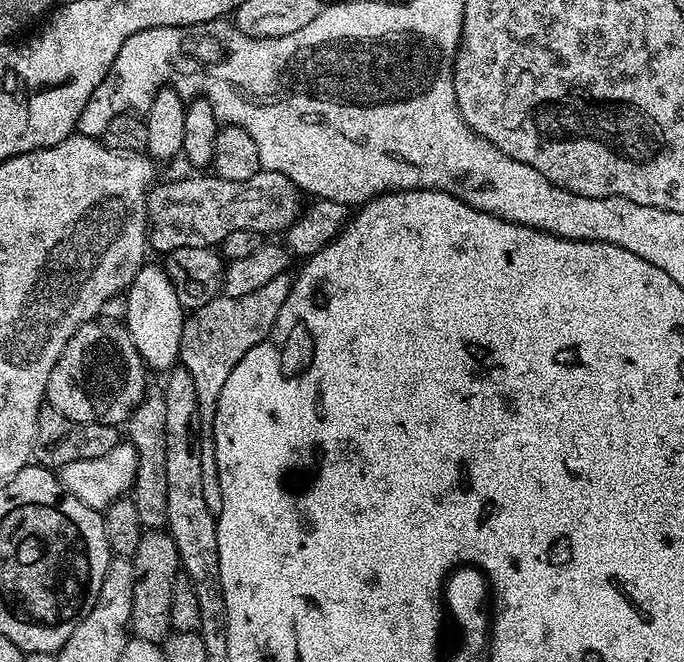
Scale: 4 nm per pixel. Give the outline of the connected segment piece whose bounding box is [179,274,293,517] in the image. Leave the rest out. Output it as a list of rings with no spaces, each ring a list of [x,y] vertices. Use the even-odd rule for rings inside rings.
[[[285,274],[266,282],[266,286],[258,286],[258,290],[250,290],[250,294],[241,296],[221,294],[216,299],[206,302],[206,306],[195,309],[185,319],[179,363],[188,371],[190,378],[194,378],[194,390],[198,393],[202,490],[206,497],[206,506],[210,506],[212,516],[219,516],[222,510],[222,486],[218,482],[213,440],[218,394],[222,394],[222,386],[226,386],[230,370],[234,370],[234,366],[238,366],[238,362],[242,362],[242,358],[246,358],[246,354],[254,350],[254,346],[258,346],[258,342],[262,342],[270,334],[278,318],[278,310],[282,310],[290,294],[292,281],[293,277]]]

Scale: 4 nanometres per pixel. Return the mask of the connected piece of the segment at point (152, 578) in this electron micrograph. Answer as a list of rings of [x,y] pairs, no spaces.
[[[164,530],[143,533],[135,554],[131,557],[135,584],[132,591],[130,628],[137,639],[161,643],[171,631],[170,607],[173,601],[174,582],[180,575],[180,555],[172,536]]]

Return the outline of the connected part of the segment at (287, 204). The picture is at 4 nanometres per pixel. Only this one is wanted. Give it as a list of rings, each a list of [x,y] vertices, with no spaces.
[[[261,170],[246,182],[226,182],[215,174],[192,174],[185,180],[172,180],[169,184],[157,183],[148,198],[148,242],[153,253],[167,254],[179,248],[211,248],[219,246],[226,234],[234,230],[254,230],[261,234],[283,233],[300,216],[302,193],[286,174]]]

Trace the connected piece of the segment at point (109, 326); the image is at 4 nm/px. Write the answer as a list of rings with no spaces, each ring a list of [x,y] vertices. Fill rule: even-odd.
[[[101,318],[88,320],[74,330],[54,370],[50,370],[46,403],[76,424],[120,426],[142,402],[150,387],[148,375],[149,369],[138,354],[138,346],[134,346],[134,338],[130,338],[123,323]]]

